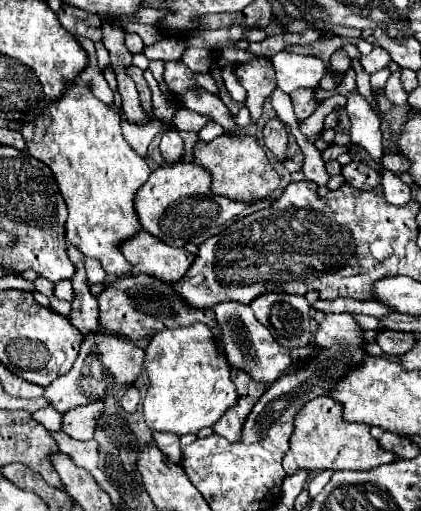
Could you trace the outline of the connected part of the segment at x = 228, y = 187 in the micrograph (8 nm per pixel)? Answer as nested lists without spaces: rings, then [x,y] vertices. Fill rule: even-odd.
[[[223,134],[221,138],[203,144],[197,142],[195,146],[195,162],[207,168],[213,176],[211,190],[215,194],[227,196],[237,202],[255,204],[257,200],[265,200],[277,186],[279,186],[279,174],[269,164],[267,154],[251,136],[229,136]]]

